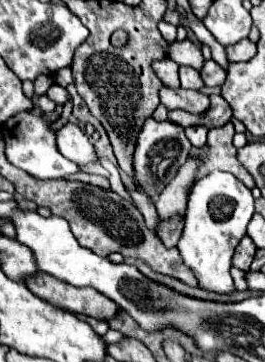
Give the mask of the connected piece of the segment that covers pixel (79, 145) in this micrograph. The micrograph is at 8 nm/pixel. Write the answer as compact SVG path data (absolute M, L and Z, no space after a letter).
M73 122L59 128L59 132L57 132L57 148L67 160L75 162L79 168L99 162L99 156L95 152L95 146L91 144L89 136L85 136L83 130Z

